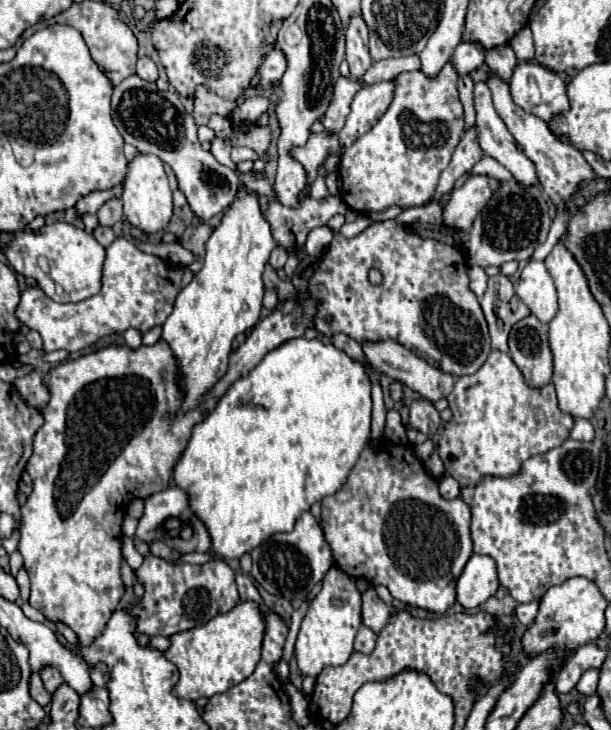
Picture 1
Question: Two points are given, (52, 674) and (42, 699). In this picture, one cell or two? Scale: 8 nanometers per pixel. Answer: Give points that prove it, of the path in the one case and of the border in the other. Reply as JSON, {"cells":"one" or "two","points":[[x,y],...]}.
{"cells":"two","points":[[40,672],[41,679],[44,683],[45,689],[52,696]]}

